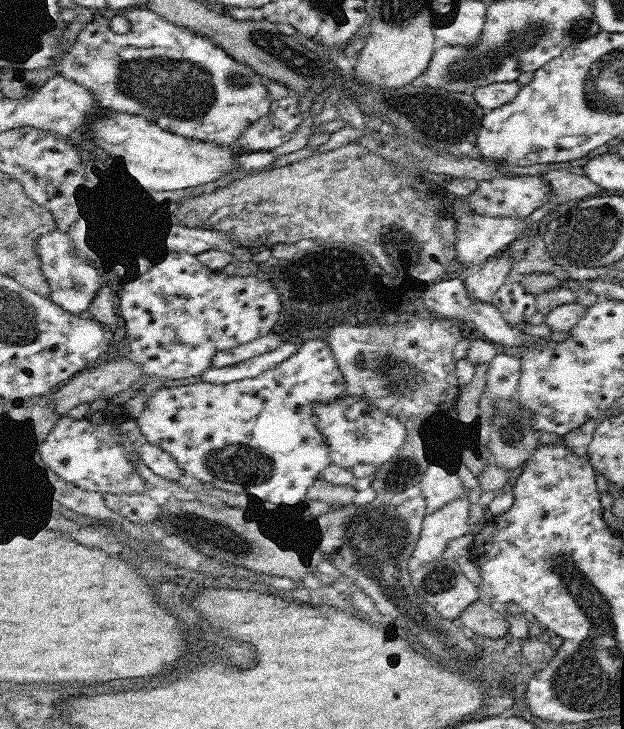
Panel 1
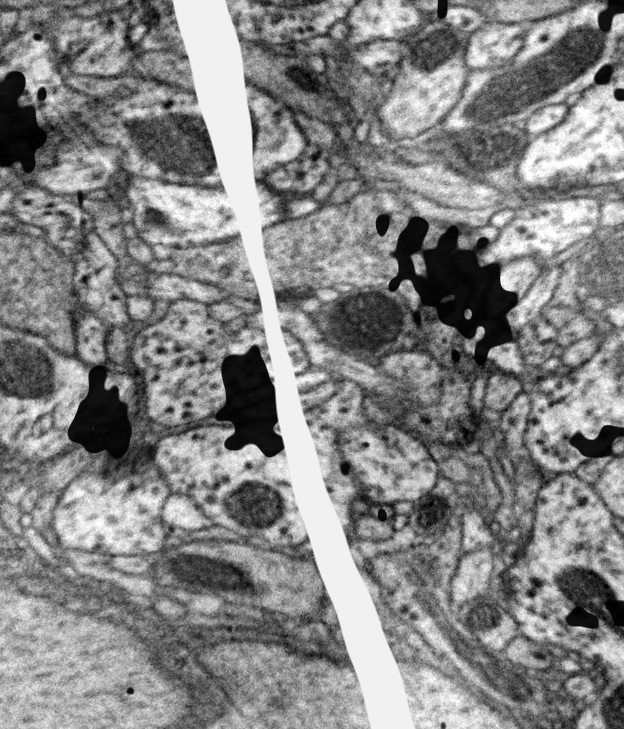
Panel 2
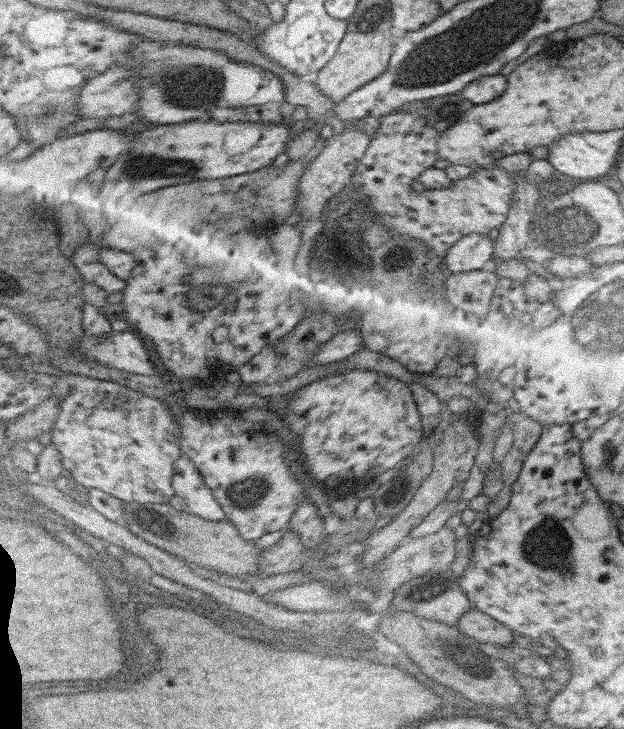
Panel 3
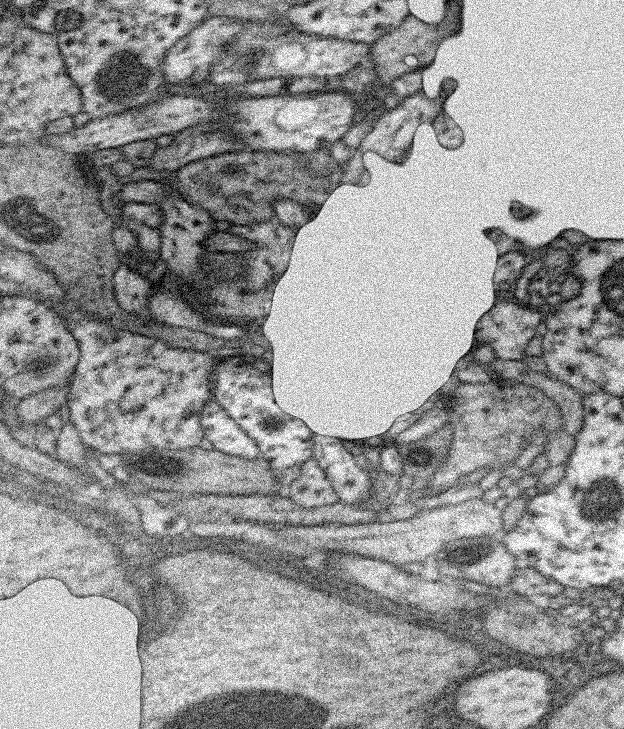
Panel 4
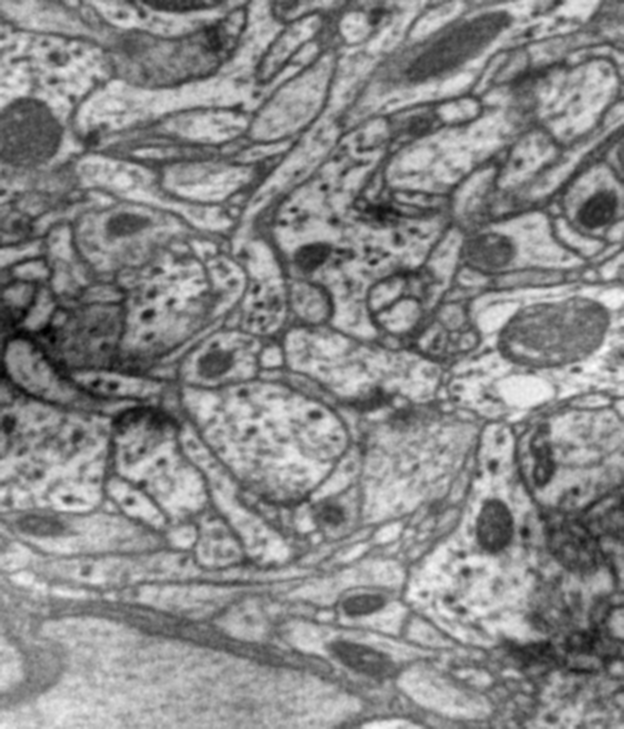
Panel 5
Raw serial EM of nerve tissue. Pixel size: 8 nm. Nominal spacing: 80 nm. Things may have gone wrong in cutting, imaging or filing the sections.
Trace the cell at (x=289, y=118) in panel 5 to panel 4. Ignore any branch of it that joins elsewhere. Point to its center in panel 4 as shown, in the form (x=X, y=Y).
(x=433, y=34)

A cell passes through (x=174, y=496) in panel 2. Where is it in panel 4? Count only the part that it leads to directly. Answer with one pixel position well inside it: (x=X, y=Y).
(x=226, y=435)

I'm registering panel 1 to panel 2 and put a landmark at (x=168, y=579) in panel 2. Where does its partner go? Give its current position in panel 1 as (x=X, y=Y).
(x=149, y=526)

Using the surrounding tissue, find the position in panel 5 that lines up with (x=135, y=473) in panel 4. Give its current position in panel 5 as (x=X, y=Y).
(x=37, y=535)

